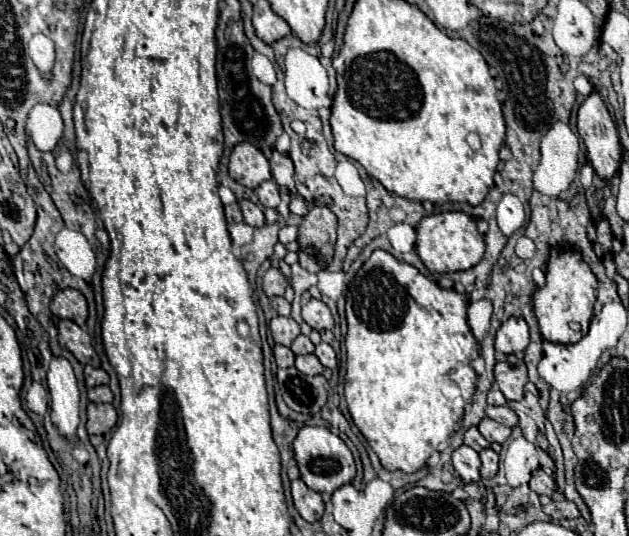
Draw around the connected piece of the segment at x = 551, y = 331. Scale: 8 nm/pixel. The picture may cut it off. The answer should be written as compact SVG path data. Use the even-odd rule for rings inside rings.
M554 248L546 266L546 284L538 288L532 298L544 340L554 344L576 344L588 332L588 324L596 302L596 276L588 268L588 264L582 262L578 252L562 252ZM572 324L578 324L580 330L574 330Z

